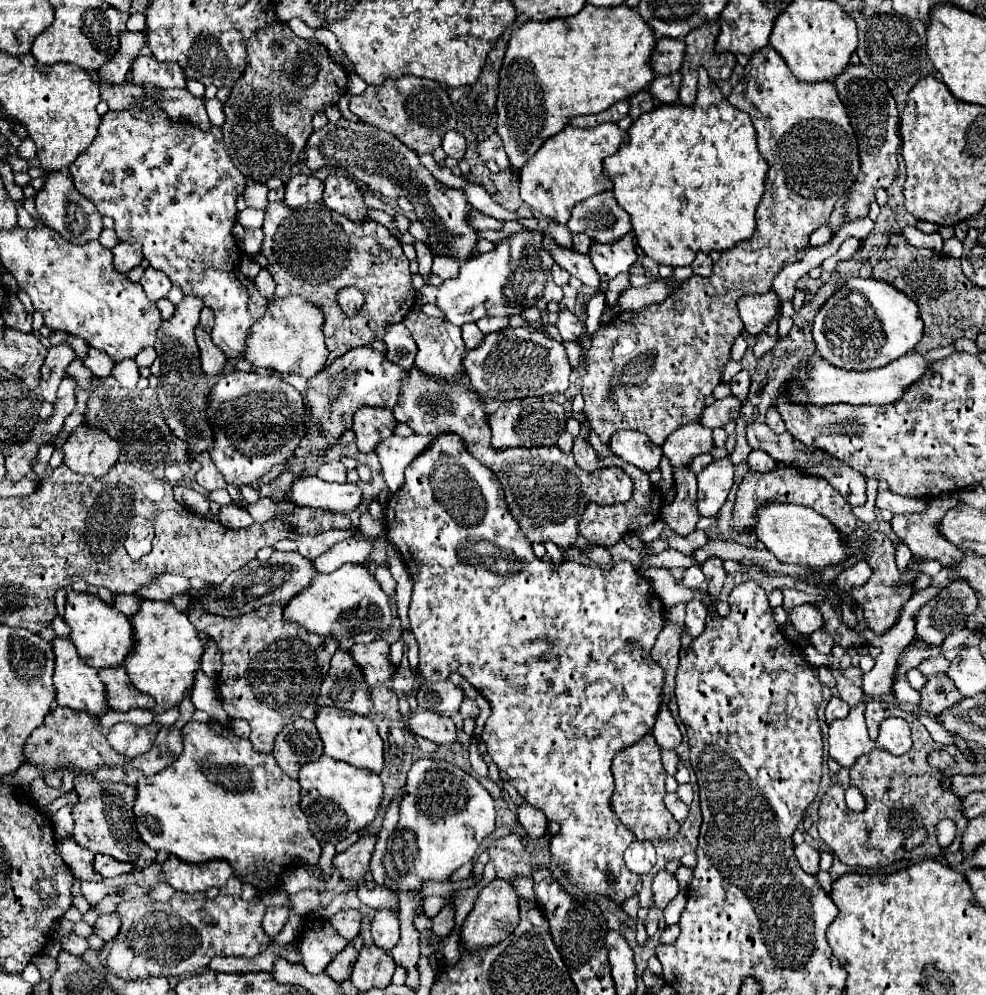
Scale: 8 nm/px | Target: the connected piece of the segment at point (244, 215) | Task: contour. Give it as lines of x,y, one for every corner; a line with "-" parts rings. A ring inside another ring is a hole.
244,209
238,213
238,223
244,229
260,229
264,223
264,211
262,209

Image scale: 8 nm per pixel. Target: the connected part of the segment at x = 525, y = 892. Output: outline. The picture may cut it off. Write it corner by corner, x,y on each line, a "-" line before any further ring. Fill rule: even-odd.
516,877
514,881
512,881
512,885
516,885
516,893
520,895
520,897
526,897
528,901
534,901
536,903
536,897
534,897
534,881
532,879
528,879
528,877

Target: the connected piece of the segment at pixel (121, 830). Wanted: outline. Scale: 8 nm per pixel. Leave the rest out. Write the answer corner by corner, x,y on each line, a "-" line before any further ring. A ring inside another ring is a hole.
74,779
74,789
80,795
78,805
72,807
74,817
74,839
78,845
94,853
112,855
120,861
134,861
138,865
150,863
156,857
156,851
146,847
140,839
132,815
136,789
124,783
96,783
94,779

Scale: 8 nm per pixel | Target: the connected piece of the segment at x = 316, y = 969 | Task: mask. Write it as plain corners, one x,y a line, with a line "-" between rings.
306,921
294,949
300,953
308,973
324,973
346,943
328,921

